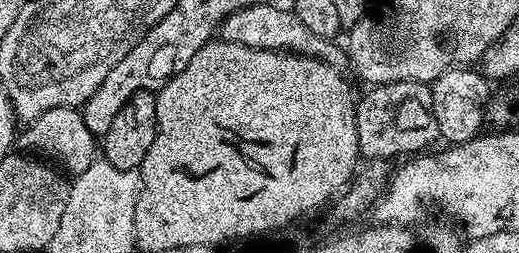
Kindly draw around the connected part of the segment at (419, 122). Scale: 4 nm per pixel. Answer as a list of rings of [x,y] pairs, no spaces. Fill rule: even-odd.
[[[395,81],[365,88],[365,93],[361,92],[356,102],[361,158],[404,159],[431,150],[435,146],[432,144],[440,137],[438,122],[431,107],[431,89],[431,84],[422,81]]]

